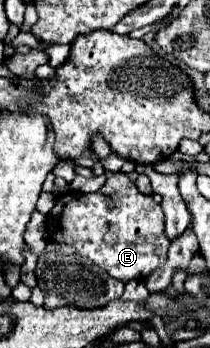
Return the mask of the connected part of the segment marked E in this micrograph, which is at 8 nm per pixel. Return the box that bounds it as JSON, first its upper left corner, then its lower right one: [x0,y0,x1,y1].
[46,172,170,282]

